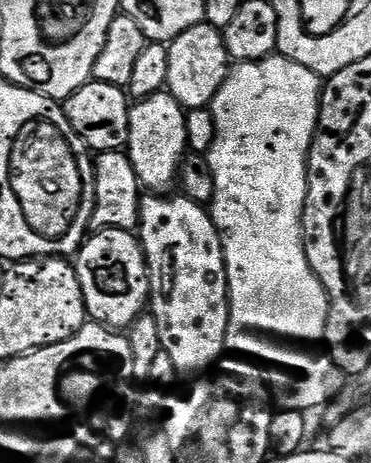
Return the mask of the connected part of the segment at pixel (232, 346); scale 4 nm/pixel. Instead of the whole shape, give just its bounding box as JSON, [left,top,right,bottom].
[206,54,345,414]

